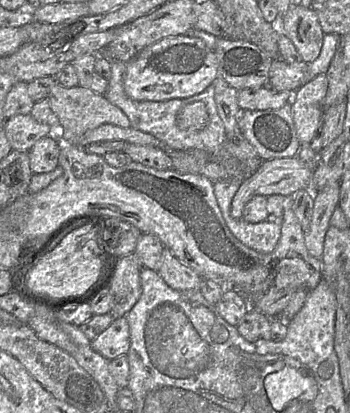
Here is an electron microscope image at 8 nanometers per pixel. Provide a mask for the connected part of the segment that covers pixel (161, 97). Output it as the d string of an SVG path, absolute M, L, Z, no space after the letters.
M188 35L166 37L125 64L124 91L136 101L165 101L203 92L218 77L217 58L204 41Z

